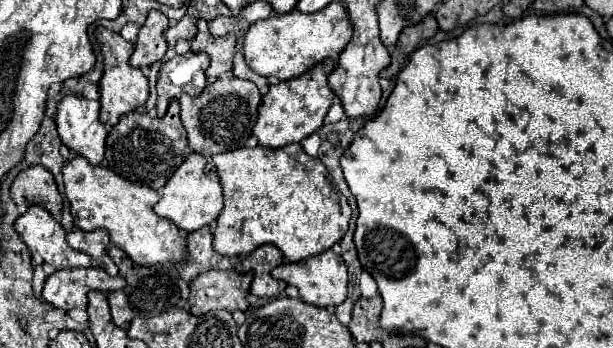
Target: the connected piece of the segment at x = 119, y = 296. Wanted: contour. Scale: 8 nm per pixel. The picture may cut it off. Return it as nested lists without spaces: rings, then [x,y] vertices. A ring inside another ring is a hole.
[[[110,246],[108,254],[116,262],[116,266],[120,268],[120,276],[124,276],[126,284],[128,284],[122,290],[116,290],[116,292],[108,294],[110,310],[112,310],[112,320],[120,328],[128,328],[128,324],[136,316],[156,316],[156,314],[162,314],[166,308],[176,306],[176,302],[180,300],[180,290],[176,286],[174,274],[164,270],[162,264],[156,264],[156,266],[138,266],[118,246]]]

